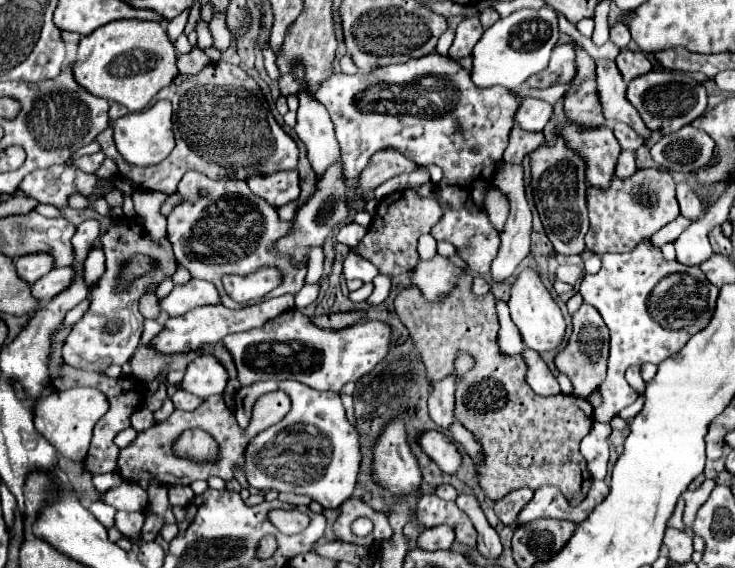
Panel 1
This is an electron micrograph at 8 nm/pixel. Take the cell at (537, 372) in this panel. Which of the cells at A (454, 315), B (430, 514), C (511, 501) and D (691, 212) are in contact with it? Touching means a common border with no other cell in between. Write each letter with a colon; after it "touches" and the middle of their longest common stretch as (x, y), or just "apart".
A: touches (528, 383)
B: apart
C: apart
D: apart

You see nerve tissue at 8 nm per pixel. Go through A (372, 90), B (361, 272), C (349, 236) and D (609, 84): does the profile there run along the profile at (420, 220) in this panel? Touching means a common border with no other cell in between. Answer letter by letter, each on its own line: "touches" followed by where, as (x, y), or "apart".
A: touches (440, 217)
B: touches (366, 260)
C: touches (360, 241)
D: apart

